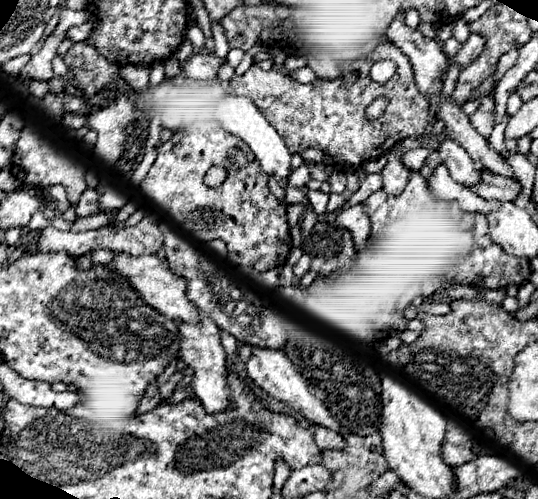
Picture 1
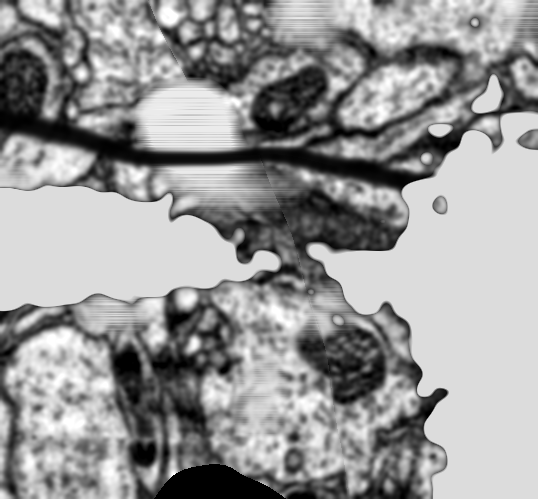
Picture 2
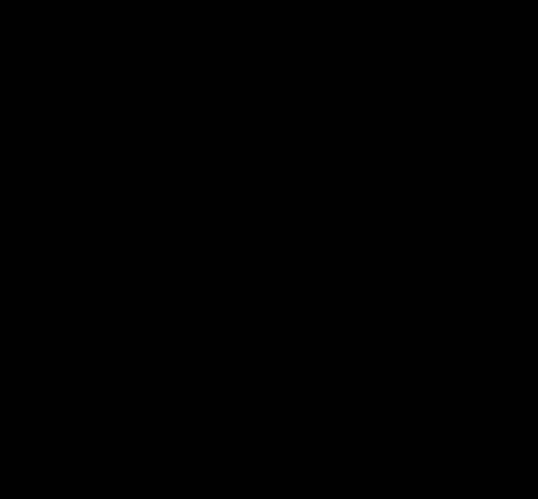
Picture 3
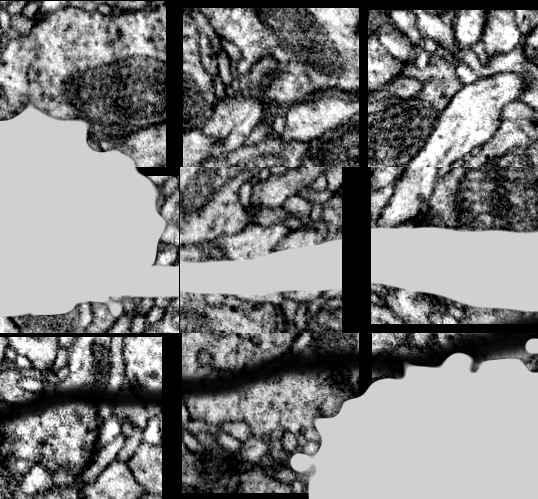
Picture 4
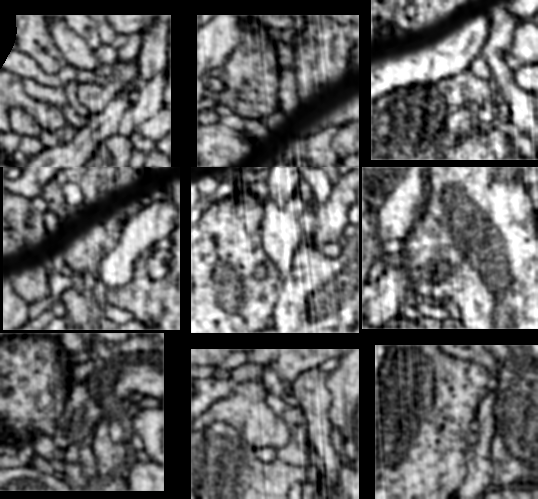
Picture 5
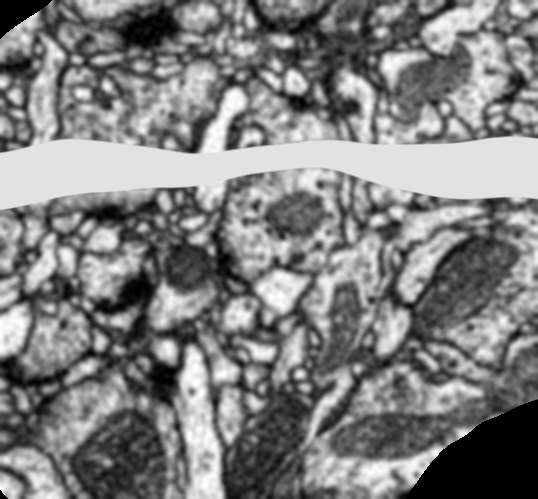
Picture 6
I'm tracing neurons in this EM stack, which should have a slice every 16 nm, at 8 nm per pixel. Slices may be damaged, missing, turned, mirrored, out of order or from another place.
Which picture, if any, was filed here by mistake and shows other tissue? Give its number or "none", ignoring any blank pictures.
2

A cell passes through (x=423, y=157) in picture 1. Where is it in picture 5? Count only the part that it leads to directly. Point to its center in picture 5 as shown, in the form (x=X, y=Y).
(x=136, y=162)

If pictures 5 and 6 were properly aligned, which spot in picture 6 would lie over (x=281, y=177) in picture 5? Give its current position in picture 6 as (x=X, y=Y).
(x=237, y=313)

